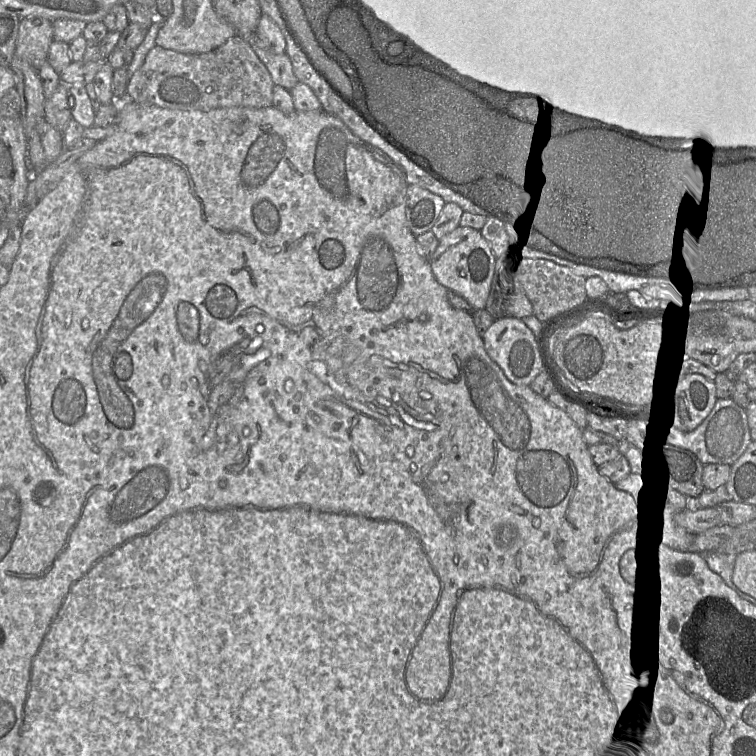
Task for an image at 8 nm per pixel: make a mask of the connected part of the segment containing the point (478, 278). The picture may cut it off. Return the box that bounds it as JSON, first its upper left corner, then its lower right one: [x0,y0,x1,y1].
[430,226,496,311]

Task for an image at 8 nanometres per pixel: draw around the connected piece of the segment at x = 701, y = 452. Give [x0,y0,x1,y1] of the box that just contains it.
[685,398,751,467]

